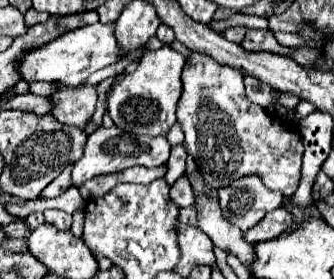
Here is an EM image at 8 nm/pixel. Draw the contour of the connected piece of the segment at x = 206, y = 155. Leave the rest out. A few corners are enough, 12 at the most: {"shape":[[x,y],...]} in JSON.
{"shape":[[187,59],[177,107],[209,189],[257,175],[293,195],[303,139],[243,75]]}

